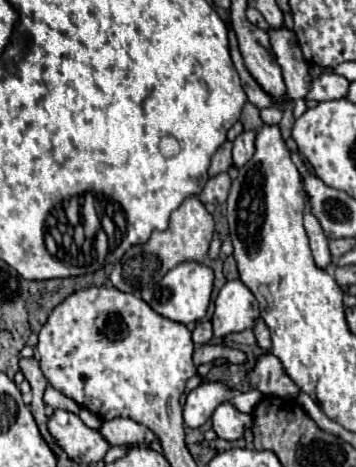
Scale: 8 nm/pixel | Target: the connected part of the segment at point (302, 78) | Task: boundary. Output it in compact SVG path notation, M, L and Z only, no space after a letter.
M287 27L269 29L267 35L269 35L269 41L271 41L271 49L275 53L275 59L281 67L281 71L283 71L287 95L295 101L293 113L295 113L295 117L301 117L307 111L303 97L305 97L307 89L311 87L311 77L309 77L309 71L307 71L309 65L307 65L303 53L301 53L297 37L291 29L287 29Z

